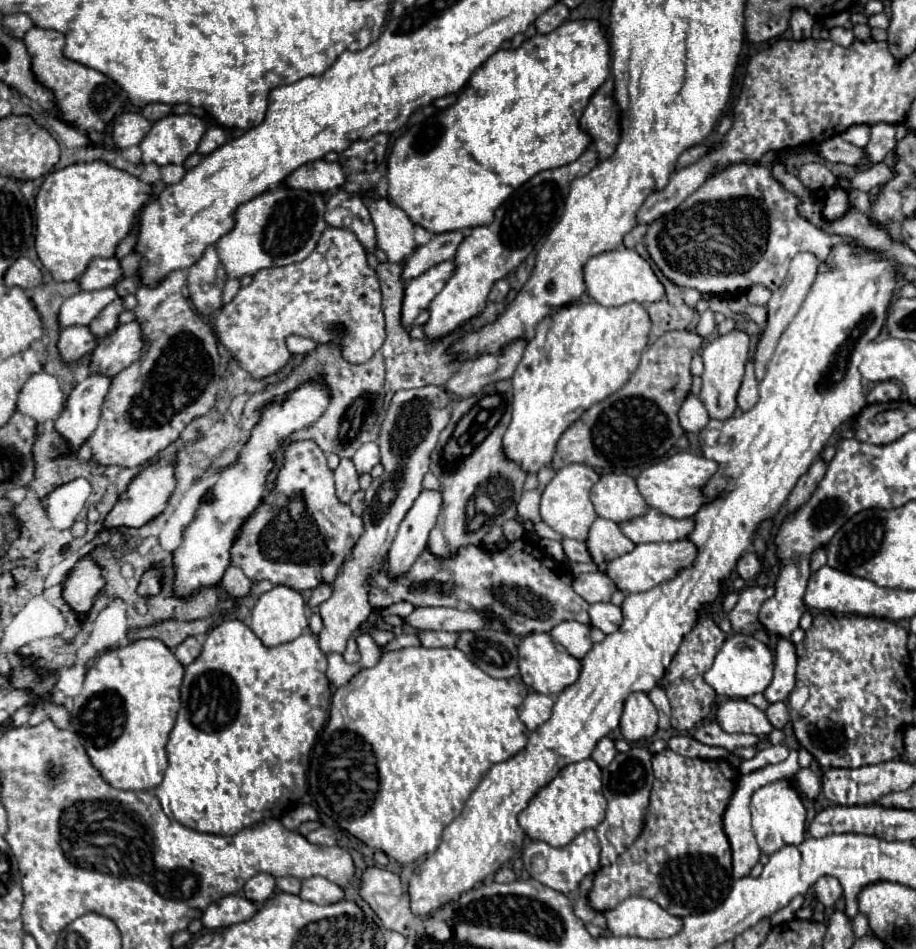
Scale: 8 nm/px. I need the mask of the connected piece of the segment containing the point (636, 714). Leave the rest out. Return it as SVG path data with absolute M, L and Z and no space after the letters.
M633 692L625 700L621 716L621 734L627 742L651 738L657 730L657 710L645 692Z

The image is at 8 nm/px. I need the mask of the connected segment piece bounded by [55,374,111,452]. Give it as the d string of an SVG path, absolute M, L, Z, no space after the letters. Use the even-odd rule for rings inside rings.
M91 374L71 390L65 410L55 420L55 430L63 440L67 440L71 452L81 448L81 444L97 428L101 404L109 392L109 384L111 378Z

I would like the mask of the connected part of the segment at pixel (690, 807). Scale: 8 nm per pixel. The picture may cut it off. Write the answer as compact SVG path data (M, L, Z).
M663 750L653 756L653 772L655 782L641 834L615 864L595 874L587 898L597 912L607 912L629 896L645 896L683 918L717 908L729 894L731 848L723 832L723 812L739 770L727 760L699 760Z

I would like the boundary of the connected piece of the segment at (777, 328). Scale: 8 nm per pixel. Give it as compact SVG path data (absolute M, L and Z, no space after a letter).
M797 254L793 260L791 260L791 266L789 266L789 274L785 278L785 282L781 284L781 288L777 292L773 292L773 296L769 298L767 302L767 322L765 322L765 328L763 328L763 334L757 342L757 350L763 350L763 364L757 364L755 366L755 376L757 380L763 380L765 376L765 370L767 370L767 364L775 352L775 346L781 338L781 334L785 332L785 328L789 326L789 322L793 320L793 316L797 314L797 310L801 308L815 276L817 276L817 270L819 270L819 260L813 256L813 254Z

